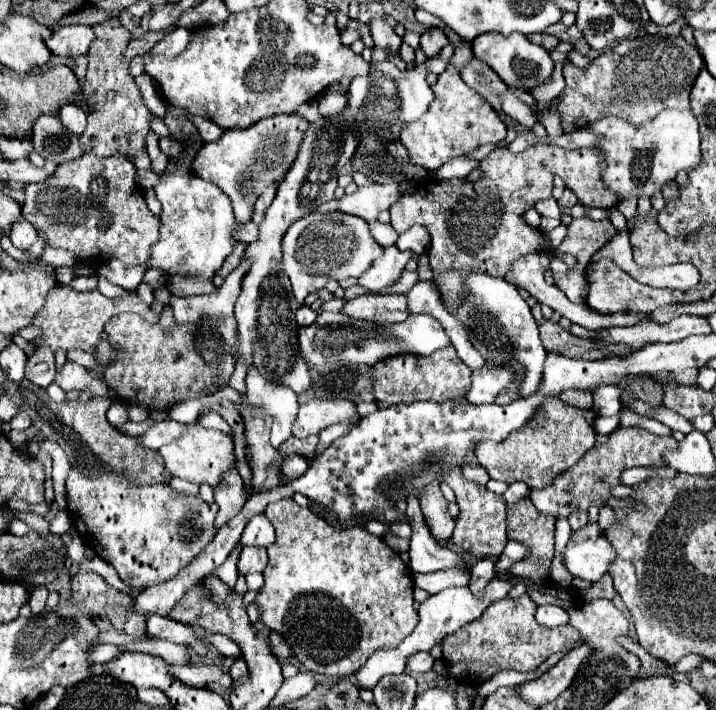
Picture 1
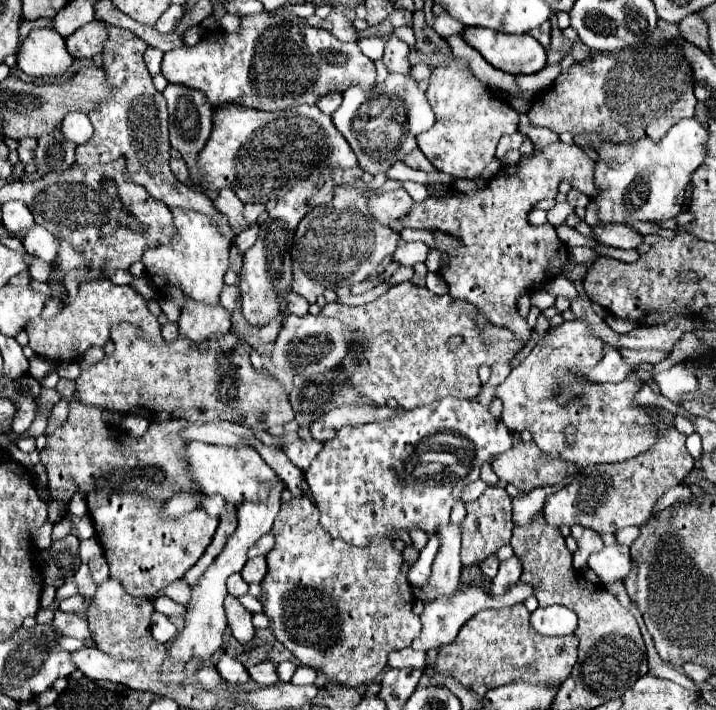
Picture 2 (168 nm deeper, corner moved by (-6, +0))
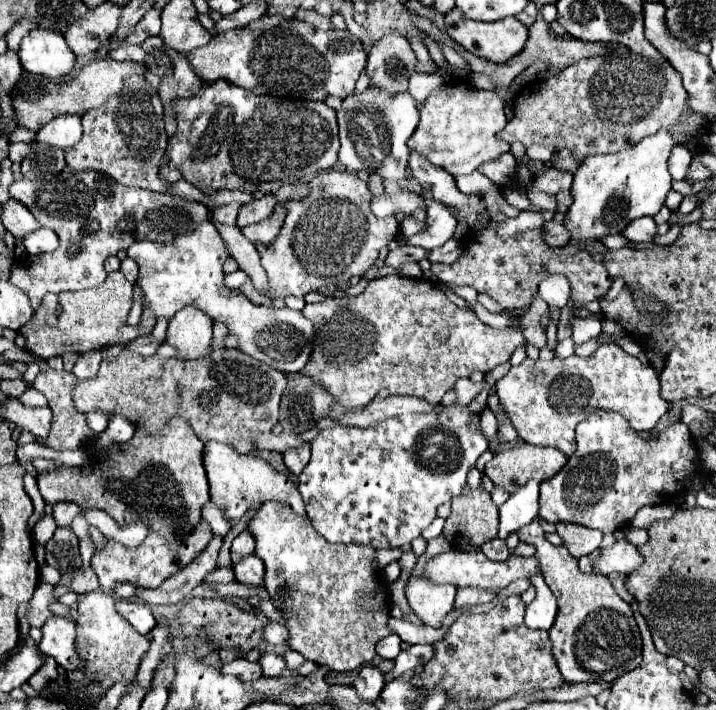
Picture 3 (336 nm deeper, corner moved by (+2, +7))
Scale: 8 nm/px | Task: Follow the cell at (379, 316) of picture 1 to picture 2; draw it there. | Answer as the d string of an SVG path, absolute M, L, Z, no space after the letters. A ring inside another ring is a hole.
M411 281L391 287L389 293L365 305L349 307L341 303L327 303L321 313L325 317L335 317L349 323L349 327L355 331L349 355L345 357L341 367L349 375L351 385L363 397L371 399L375 405L385 405L387 399L395 399L403 409L413 409L447 395L459 397L459 399L473 399L481 389L481 381L477 377L479 365L493 365L495 361L511 359L521 349L519 339L509 329L491 327L491 325L487 325L485 329L487 345L483 345L477 323L471 317L471 313L475 313L475 319L477 319L475 307L471 307L469 303L455 303L449 295L437 297L429 293L427 287L417 287ZM453 335L463 337L463 343L457 349L449 347L449 337Z

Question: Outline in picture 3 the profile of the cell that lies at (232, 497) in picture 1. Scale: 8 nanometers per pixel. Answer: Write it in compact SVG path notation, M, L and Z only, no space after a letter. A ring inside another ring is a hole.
M213 536L211 544L197 556L197 560L193 560L193 564L189 564L187 568L175 572L171 578L167 578L161 586L157 586L155 590L151 588L137 588L137 598L147 604L147 606L155 606L155 604L179 604L185 596L191 594L191 590L195 586L199 586L203 582L203 578L215 570L215 562L217 562L217 554L219 548L223 544L221 536Z

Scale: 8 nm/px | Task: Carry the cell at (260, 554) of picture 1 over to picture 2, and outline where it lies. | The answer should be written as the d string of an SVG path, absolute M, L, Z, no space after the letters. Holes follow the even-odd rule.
M257 557L257 559L249 559L241 571L241 577L247 581L247 583L261 583L261 579L265 577L267 573L267 563L265 563L265 557Z

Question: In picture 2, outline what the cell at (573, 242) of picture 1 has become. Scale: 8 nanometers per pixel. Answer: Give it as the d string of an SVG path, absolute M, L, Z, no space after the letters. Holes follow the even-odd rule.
M597 225L593 227L593 237L607 247L617 247L617 249L635 249L641 245L641 233L633 231L627 225Z

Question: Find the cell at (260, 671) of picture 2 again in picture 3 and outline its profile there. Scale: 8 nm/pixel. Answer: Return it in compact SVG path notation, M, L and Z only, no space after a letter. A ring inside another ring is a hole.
M263 652L263 658L259 660L259 664L263 666L265 676L281 676L287 668L285 660L273 652Z

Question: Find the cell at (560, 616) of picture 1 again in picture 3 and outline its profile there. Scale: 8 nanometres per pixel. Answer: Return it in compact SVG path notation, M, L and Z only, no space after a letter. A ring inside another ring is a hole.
M533 576L531 584L537 588L537 598L527 606L525 626L531 630L549 630L557 616L557 602L541 576Z

